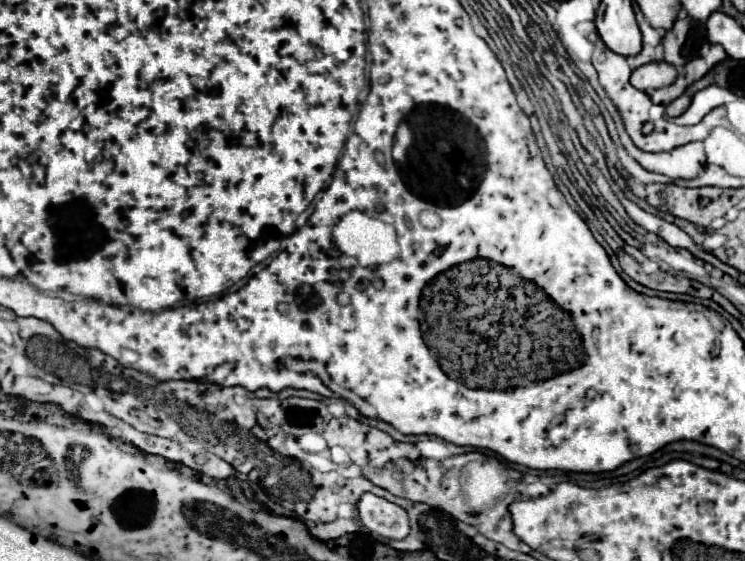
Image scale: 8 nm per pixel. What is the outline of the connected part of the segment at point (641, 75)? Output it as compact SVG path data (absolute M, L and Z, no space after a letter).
M651 62L651 64L639 66L637 70L633 70L631 84L637 90L651 92L651 90L673 84L675 78L677 78L677 68L673 68L671 64L665 64L665 62Z

